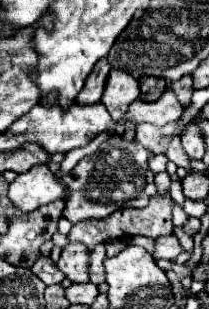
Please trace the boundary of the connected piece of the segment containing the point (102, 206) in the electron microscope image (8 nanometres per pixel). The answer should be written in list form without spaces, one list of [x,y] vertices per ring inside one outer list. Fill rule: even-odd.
[[[111,135],[91,157],[81,159],[71,173],[61,177],[69,187],[63,217],[77,223],[83,219],[103,219],[123,207],[145,207],[149,197],[157,191],[153,173],[147,165],[153,157],[155,153],[145,149],[139,141],[127,141],[123,135]]]

